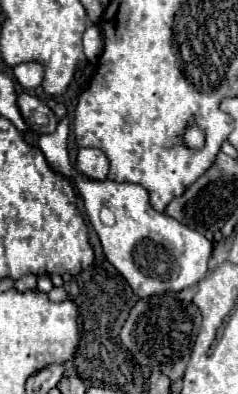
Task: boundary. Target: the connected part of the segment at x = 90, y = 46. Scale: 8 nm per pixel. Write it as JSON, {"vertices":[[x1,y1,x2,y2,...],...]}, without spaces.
{"vertices":[[90,24,84,32,84,56,86,60,96,60,102,50,102,34,96,24]]}

